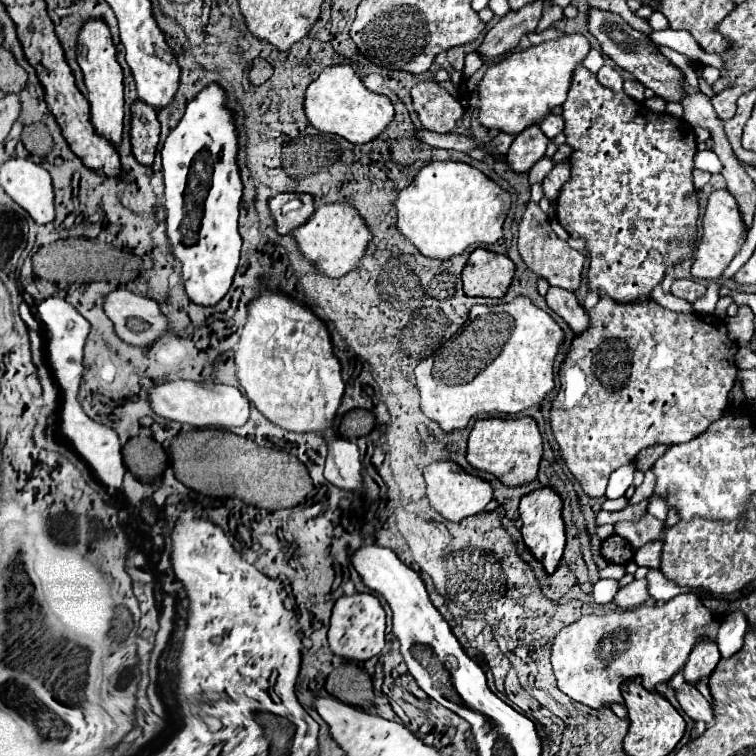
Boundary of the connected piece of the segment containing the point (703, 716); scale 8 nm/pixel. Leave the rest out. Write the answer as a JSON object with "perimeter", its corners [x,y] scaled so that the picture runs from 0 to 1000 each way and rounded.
{"perimeter":[[[903,903],[903,909],[896,914],[896,927],[898,927],[898,933],[903,935],[903,940],[906,940],[917,954],[943,956],[940,930],[922,914],[919,906]]]}

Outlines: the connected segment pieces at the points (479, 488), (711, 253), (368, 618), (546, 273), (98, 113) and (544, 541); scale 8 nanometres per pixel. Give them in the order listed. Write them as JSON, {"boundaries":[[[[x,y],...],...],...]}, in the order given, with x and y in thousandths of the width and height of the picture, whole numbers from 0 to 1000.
{"boundaries":[[[[581,610],[581,612],[567,615],[562,623],[562,639],[565,639],[565,657],[570,663],[570,671],[575,671],[594,689],[610,689],[615,684],[631,681],[642,676],[647,663],[652,663],[649,639],[631,628],[618,626],[602,610]]],[[[962,250],[946,253],[938,261],[938,271],[930,287],[930,311],[925,316],[925,324],[919,329],[919,345],[914,353],[914,364],[919,369],[948,369],[956,364],[956,358],[964,353],[970,340],[980,332],[980,327],[988,319],[988,298],[983,290],[983,282],[978,279],[978,269],[970,258],[964,258]]],[[[470,784],[464,790],[454,787],[443,795],[433,835],[435,858],[440,866],[451,866],[459,874],[483,877],[491,869],[499,869],[509,854],[509,808],[501,800],[499,790],[491,784]]],[[[700,269],[697,271],[697,279],[694,279],[694,284],[687,295],[687,321],[684,321],[684,327],[687,327],[687,337],[692,340],[692,345],[697,348],[697,353],[708,364],[724,369],[731,380],[763,385],[763,380],[769,374],[769,358],[771,358],[774,340],[771,340],[771,335],[755,329],[750,319],[742,319],[731,308],[726,287],[724,287],[724,282],[716,279],[713,269]]],[[[118,28],[104,44],[104,89],[112,102],[112,112],[118,118],[118,139],[120,139],[120,163],[126,173],[139,181],[152,197],[157,197],[163,187],[163,157],[165,157],[165,112],[163,112],[163,91],[155,83],[155,67],[147,54],[147,44],[136,28]]],[[[716,644],[702,649],[689,660],[689,668],[687,668],[687,684],[692,689],[689,694],[692,716],[702,726],[702,731],[718,745],[724,758],[731,758],[737,753],[747,726],[750,710],[747,710],[747,689],[742,684],[742,676],[745,676],[745,660],[731,644]]]]}

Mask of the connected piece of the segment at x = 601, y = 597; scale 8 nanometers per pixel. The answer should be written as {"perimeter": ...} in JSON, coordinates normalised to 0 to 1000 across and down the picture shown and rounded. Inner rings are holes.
{"perimeter":[[[792,766],[784,774],[784,792],[787,792],[787,798],[800,800],[800,798],[811,795],[816,782],[819,782],[819,769],[813,769],[813,766]]]}

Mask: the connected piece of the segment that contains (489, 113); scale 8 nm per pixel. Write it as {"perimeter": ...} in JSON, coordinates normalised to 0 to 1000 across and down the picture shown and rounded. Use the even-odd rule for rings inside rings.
{"perimeter":[[[750,46],[737,54],[721,54],[692,67],[679,67],[655,86],[647,86],[631,112],[634,163],[644,171],[660,171],[687,179],[692,171],[713,163],[726,147],[750,131],[758,91],[782,67],[771,46]]]}

